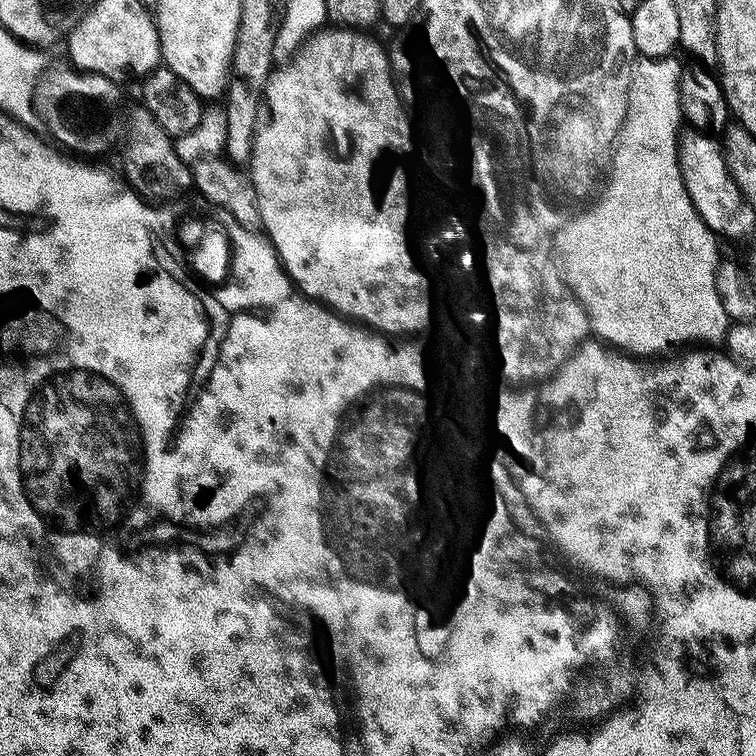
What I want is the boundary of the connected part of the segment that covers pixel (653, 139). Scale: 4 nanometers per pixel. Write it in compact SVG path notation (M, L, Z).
M669 58L667 60L641 59L637 63L636 72L633 74L632 89L629 92L628 117L625 118L625 124L620 130L620 139L612 157L610 175L607 177L606 187L603 189L602 195L589 207L588 211L582 212L573 218L564 229L557 232L554 236L554 241L556 241L554 252L564 273L564 281L568 283L568 289L582 302L582 306L588 315L588 321L592 323L592 332L595 339L607 344L610 348L616 349L617 352L637 358L664 358L671 353L668 352L671 348L684 350L689 346L723 345L728 339L730 327L726 309L722 306L722 300L718 292L717 279L719 278L719 270L722 265L720 248L716 245L718 237L716 233L708 229L706 222L702 222L698 210L694 210L694 202L690 202L690 194L686 190L684 179L682 178L682 170L680 169L682 117L679 90L680 80L683 78L685 69L685 65L680 65L676 58Z

